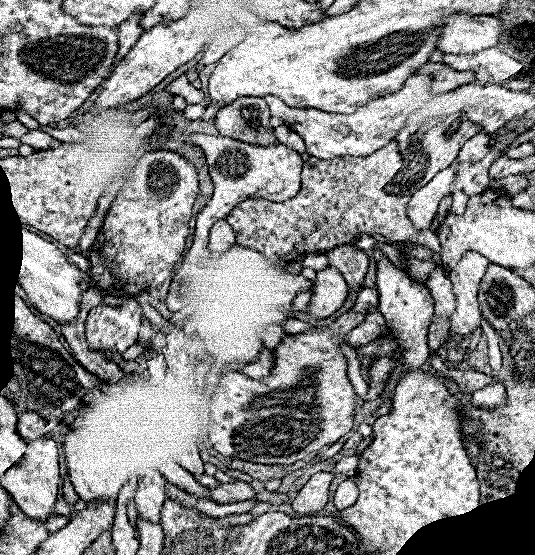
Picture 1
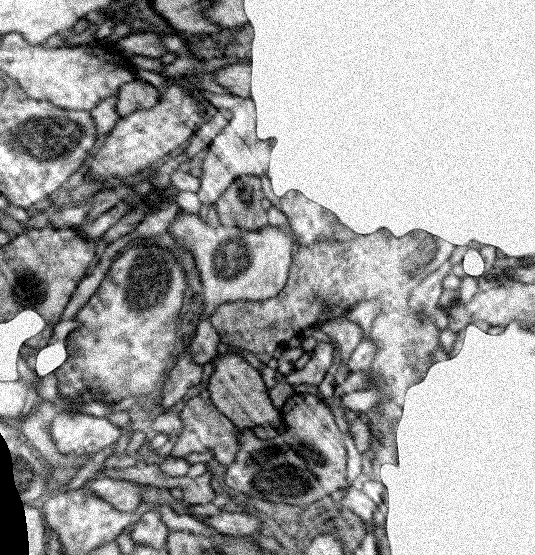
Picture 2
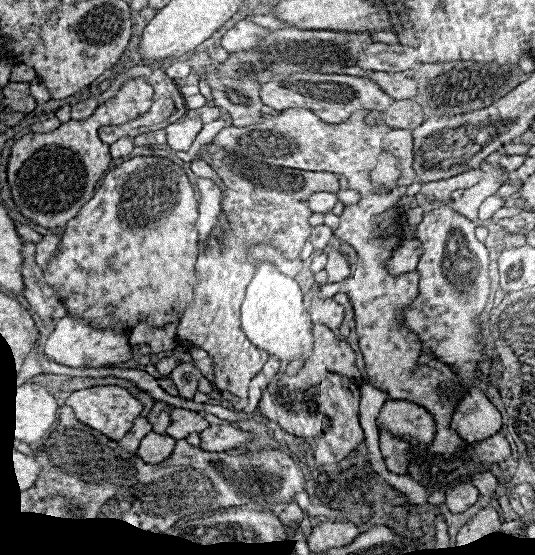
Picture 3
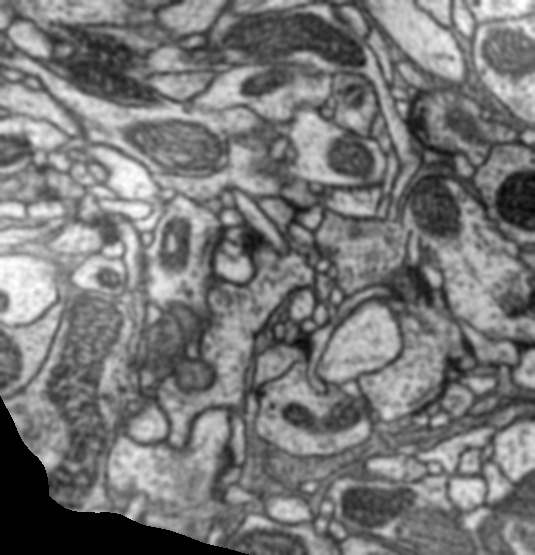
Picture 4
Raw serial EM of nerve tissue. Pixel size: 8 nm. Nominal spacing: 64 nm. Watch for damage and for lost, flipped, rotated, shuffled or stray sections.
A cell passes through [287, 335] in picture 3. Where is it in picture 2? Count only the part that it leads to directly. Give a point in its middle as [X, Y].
[239, 394]

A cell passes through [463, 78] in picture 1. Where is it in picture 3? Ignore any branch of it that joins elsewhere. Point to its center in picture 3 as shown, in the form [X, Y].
[405, 114]

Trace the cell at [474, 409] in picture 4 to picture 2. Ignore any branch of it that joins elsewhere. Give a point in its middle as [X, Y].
[116, 461]

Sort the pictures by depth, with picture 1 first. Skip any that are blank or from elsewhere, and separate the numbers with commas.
1, 2, 4, 3

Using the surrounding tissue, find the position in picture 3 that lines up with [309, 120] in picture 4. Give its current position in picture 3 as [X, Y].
[295, 123]

